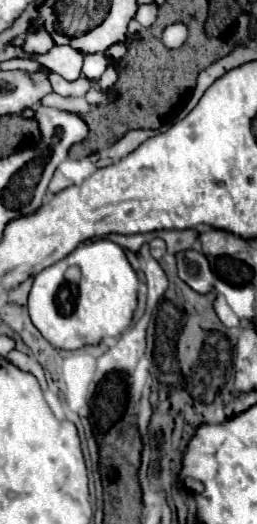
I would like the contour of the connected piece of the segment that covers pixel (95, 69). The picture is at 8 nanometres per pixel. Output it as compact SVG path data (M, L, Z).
M99 53L99 55L89 55L89 57L85 57L85 61L83 61L83 75L91 77L91 79L101 77L105 69L107 69L107 59L105 59L105 55L101 55L101 53Z

